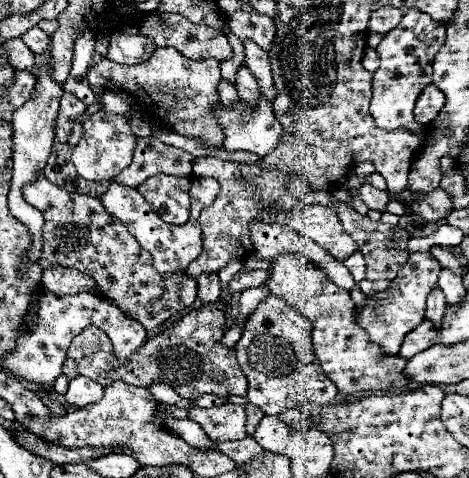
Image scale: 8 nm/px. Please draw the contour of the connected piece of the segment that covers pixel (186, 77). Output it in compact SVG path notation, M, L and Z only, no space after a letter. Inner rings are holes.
M170 47L154 49L152 57L138 65L124 67L108 59L102 59L88 71L88 83L92 91L104 89L108 87L108 83L118 85L124 89L124 93L128 91L128 95L132 95L140 103L140 107L144 107L144 115L148 115L148 119L184 137L200 139L208 149L220 147L224 139L222 127L210 113L218 99L216 95L218 81L220 81L220 63L216 63L216 59L194 61Z

